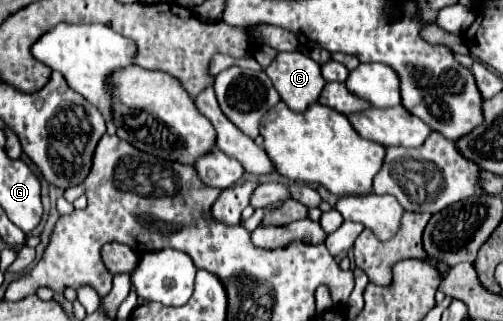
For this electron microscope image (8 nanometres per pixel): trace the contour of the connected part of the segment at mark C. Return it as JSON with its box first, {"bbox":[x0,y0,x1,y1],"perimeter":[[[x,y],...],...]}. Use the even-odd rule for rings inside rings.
{"bbox":[266,51,326,109],"perimeter":[[[300,51],[278,53],[266,67],[266,75],[272,79],[280,99],[292,109],[306,109],[318,101],[318,95],[326,81],[320,77],[320,65]]]}

